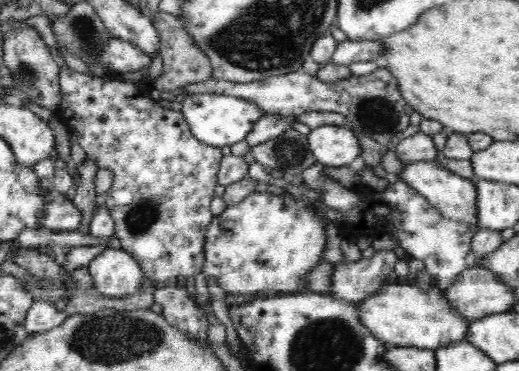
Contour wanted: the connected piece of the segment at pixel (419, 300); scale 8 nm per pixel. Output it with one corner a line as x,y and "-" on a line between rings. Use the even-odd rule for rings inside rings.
412,281
393,283
383,286
371,296
363,300
359,308
361,322
373,332
375,338
387,343
387,346
415,346
427,349
438,349
454,342
463,341
467,338
471,322
463,320
457,311
450,306
448,300
443,296
441,287
432,286
428,291
423,291

